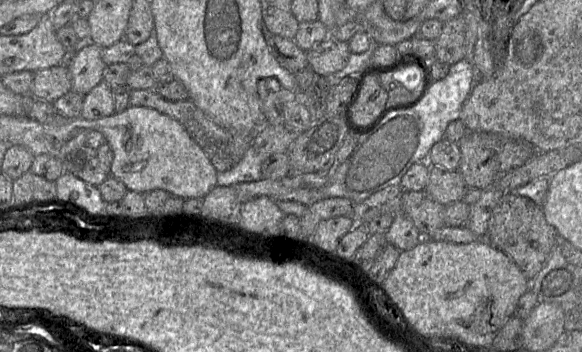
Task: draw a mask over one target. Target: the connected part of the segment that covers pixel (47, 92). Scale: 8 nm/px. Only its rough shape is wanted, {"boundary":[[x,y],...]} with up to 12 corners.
{"boundary":[[68,68],[33,73],[30,96],[53,104],[72,90]]}

